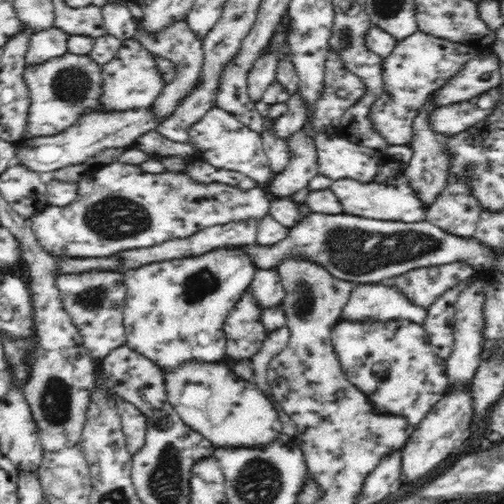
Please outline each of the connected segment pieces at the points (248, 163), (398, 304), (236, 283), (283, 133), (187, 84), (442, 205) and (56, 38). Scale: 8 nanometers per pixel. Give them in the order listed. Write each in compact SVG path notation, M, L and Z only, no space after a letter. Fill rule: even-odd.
M215 107L208 110L201 119L198 119L190 127L188 135L190 135L190 138L187 142L198 149L197 156L194 159L206 161L222 170L242 172L254 182L257 182L259 186L264 187L270 183L275 175L270 169L268 157L264 152L261 134L252 131L232 114L220 108Z
M385 282L359 284L342 307L341 320L410 320L422 324L427 315L423 306L412 304L407 296Z
M220 247L200 256L153 262L124 272L128 286L123 310L126 345L153 360L163 371L174 370L188 361L223 361L226 356L225 318L251 286L257 269L254 259L248 257L244 249Z
M298 92L292 94L285 104L288 107L286 114L273 120L271 130L279 138L290 140L292 134L299 132L308 122L309 110L307 110L305 101Z
M176 20L172 26L168 26L168 28L164 28L164 30L158 30L156 34L150 34L150 36L145 33L140 21L133 38L154 56L169 60L173 62L176 67L176 78L174 78L172 82L166 83L166 86L162 88L162 92L160 92L160 95L154 100L154 104L152 104L151 107L152 111L154 111L154 117L156 117L157 120L163 121L175 112L179 103L189 94L189 91L193 90L201 76L204 60L202 38L197 36L185 20Z
M461 180L451 181L428 207L426 221L456 236L472 237L483 207Z
M56 27L36 31L29 40L28 52L25 54L26 65L40 64L66 54L68 36L68 33Z

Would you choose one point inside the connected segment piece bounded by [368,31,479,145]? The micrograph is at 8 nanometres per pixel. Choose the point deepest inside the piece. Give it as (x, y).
(420, 64)

